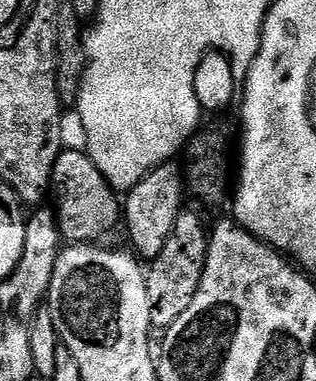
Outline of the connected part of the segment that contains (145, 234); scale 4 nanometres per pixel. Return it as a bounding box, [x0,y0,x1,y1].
[122,163,186,262]

